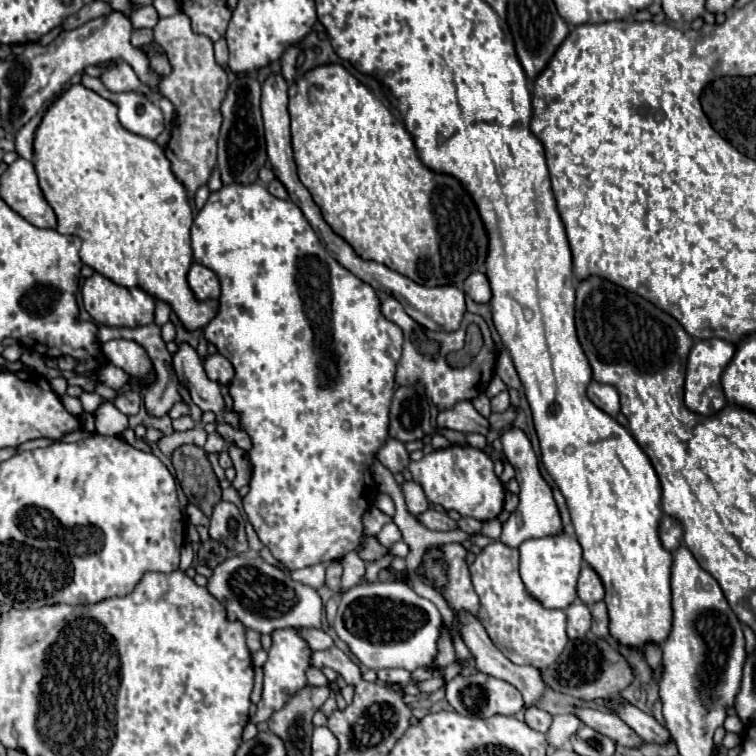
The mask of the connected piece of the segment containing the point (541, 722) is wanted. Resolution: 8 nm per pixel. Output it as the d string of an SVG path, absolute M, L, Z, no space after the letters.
M528 707L526 709L526 723L528 723L528 727L532 727L536 731L546 733L552 723L552 715L548 711L538 709L538 707Z

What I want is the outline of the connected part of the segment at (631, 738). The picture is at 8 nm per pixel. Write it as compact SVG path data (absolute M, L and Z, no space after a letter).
M576 705L572 713L584 725L596 729L598 733L610 737L616 743L622 743L626 747L640 745L640 737L636 733L632 733L632 729L628 729L628 725L624 725L624 721L620 721L620 717L616 717L614 713L602 713L602 711L590 709L586 705Z

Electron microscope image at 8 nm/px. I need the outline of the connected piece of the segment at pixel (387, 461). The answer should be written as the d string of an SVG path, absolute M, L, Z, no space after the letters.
M390 437L390 439L384 443L384 447L376 453L376 459L378 459L384 467L388 467L392 473L404 471L404 469L408 467L408 463L410 463L408 453L406 453L406 449L404 449L404 443L400 443L400 441L392 439L392 437Z

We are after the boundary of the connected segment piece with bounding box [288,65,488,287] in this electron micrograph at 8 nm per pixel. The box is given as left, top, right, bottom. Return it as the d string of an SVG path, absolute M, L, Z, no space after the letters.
M322 65L322 67L308 71L294 85L290 85L288 97L290 97L288 111L290 111L290 121L292 121L292 149L294 149L294 161L298 167L298 177L302 181L302 185L310 191L314 203L320 207L322 219L332 227L332 231L336 235L346 239L346 243L350 247L354 245L354 251L358 257L362 257L366 261L384 263L388 269L398 271L400 275L412 279L418 285L426 285L426 287L438 287L438 285L448 285L448 283L462 287L462 281L464 281L464 277L468 277L468 273L484 271L482 265L484 265L484 257L486 257L488 237L484 233L484 225L478 217L478 211L476 211L470 195L464 191L464 187L454 177L434 173L420 161L414 141L412 141L410 133L406 131L406 127L390 113L390 109L368 87L364 87L342 65Z

